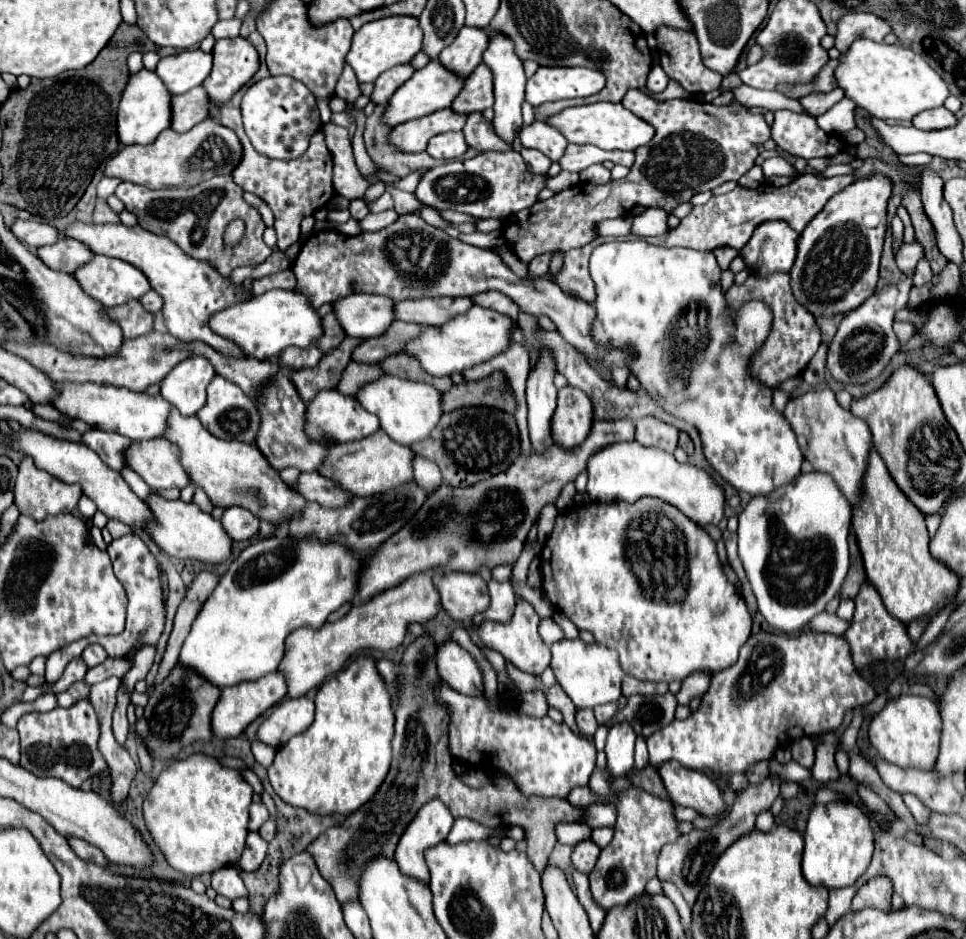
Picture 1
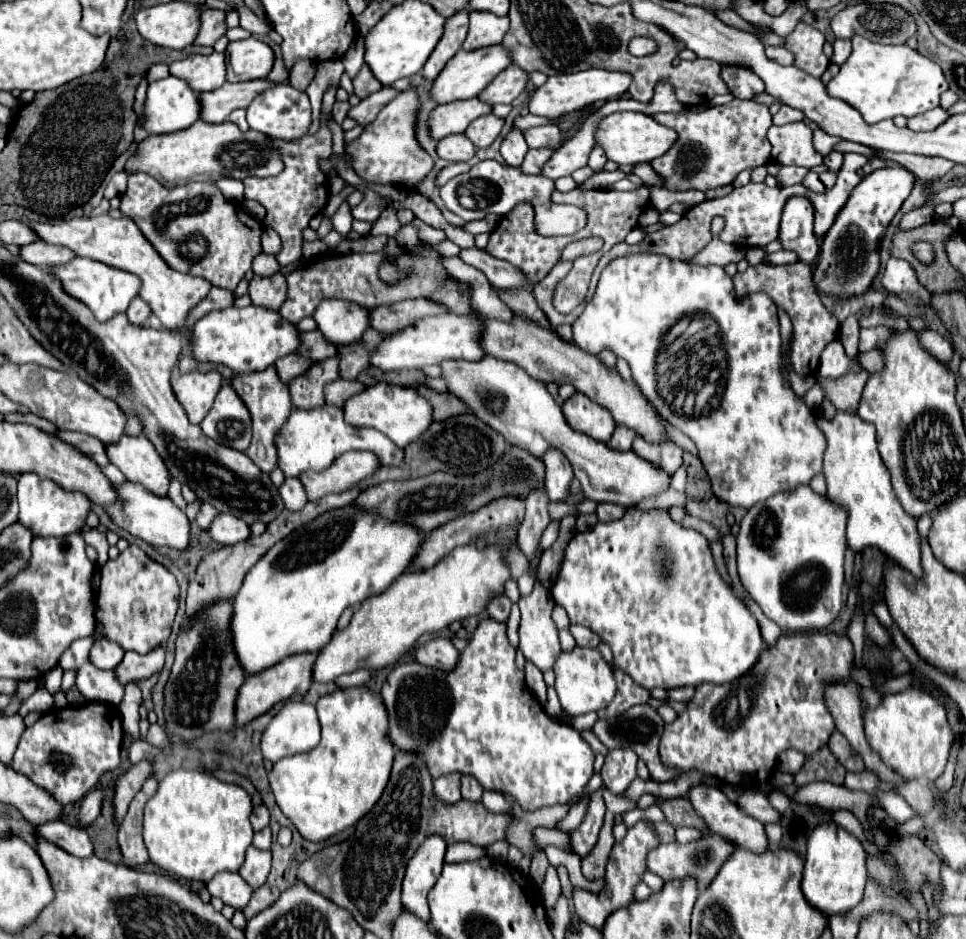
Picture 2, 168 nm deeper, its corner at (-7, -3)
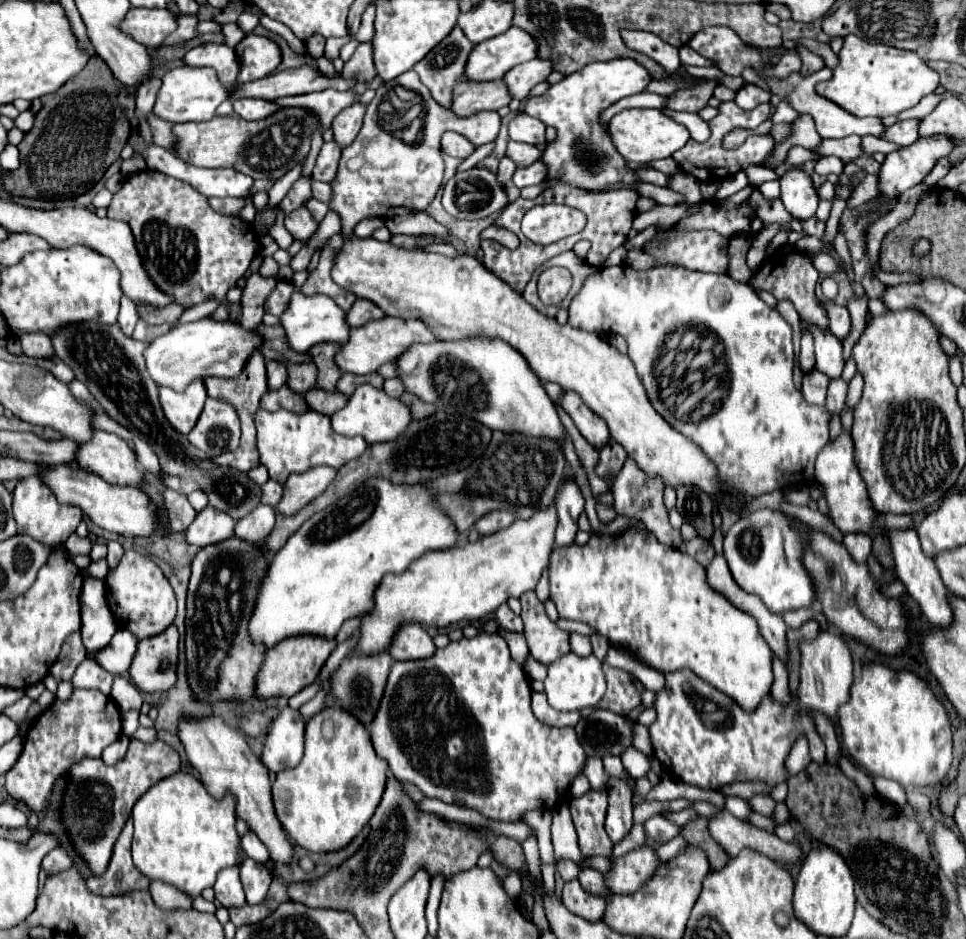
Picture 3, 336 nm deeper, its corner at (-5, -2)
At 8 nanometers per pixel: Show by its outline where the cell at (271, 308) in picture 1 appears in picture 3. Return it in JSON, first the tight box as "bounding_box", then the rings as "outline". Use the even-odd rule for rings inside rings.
{"bounding_box":[144,319,262,391],"outline":[[[200,319],[188,325],[172,327],[168,333],[158,335],[144,351],[146,371],[158,387],[170,387],[182,391],[190,381],[198,377],[236,377],[242,373],[246,359],[258,349],[262,337],[258,331],[250,331],[230,321]]]}

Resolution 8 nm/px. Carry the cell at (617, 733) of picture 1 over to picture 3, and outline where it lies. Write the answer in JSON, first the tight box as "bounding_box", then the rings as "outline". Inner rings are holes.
{"bounding_box":[606,779,632,843],"outline":[[[626,779],[608,781],[608,815],[606,833],[612,843],[620,843],[632,829],[632,793]]]}

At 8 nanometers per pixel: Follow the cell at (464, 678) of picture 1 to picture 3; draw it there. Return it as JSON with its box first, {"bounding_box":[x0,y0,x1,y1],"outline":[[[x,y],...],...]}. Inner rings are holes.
{"bounding_box":[388,623,436,661],"outline":[[[408,623],[396,631],[388,651],[396,661],[406,661],[406,659],[426,659],[434,655],[436,647],[430,635],[422,629],[422,625]]]}

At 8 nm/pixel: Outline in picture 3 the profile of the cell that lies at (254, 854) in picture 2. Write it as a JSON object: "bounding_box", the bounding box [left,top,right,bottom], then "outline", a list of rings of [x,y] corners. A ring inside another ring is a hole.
{"bounding_box":[240,857,272,905],"outline":[[[246,857],[242,861],[240,879],[244,885],[248,905],[258,905],[258,903],[262,903],[262,899],[266,899],[268,887],[272,883],[272,873],[266,869],[268,869],[266,865],[260,865],[260,863],[252,861],[250,857]]]}

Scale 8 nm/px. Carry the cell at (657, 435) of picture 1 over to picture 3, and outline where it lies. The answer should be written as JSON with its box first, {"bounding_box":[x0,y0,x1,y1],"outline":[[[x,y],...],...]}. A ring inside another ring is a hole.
{"bounding_box":[612,459,682,547],"outline":[[[626,459],[622,471],[618,473],[616,481],[612,483],[612,495],[614,495],[614,509],[616,509],[618,515],[640,519],[650,533],[654,533],[658,539],[662,539],[662,543],[666,543],[670,547],[680,547],[682,545],[680,531],[672,529],[670,523],[668,523],[668,511],[666,511],[664,499],[662,499],[664,497],[662,481],[660,479],[650,479],[648,475],[644,475],[632,459]]]}

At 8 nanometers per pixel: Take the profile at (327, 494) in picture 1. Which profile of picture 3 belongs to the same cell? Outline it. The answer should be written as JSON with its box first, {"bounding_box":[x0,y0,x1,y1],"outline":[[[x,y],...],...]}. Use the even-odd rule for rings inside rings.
{"bounding_box":[260,481,282,507],"outline":[[[266,481],[266,483],[262,485],[260,503],[274,507],[280,499],[282,499],[282,485],[280,485],[280,483],[274,483],[274,481]]]}

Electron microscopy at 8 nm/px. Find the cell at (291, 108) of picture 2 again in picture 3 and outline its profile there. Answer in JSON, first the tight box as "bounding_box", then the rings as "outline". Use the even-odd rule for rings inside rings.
{"bounding_box":[232,99,280,121],"outline":[[[234,99],[232,105],[234,105],[234,113],[248,119],[248,121],[264,119],[280,109],[278,105],[274,105],[266,99]]]}

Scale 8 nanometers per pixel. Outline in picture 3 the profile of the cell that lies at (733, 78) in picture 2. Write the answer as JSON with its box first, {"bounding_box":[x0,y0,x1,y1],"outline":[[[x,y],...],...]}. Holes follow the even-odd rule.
{"bounding_box":[736,85,770,111],"outline":[[[744,85],[738,93],[736,93],[736,105],[738,107],[742,107],[744,111],[750,111],[750,109],[754,109],[756,105],[760,105],[760,103],[766,103],[766,101],[770,101],[770,93],[768,91],[764,91],[764,89],[760,89],[760,87],[756,87],[756,85]]]}

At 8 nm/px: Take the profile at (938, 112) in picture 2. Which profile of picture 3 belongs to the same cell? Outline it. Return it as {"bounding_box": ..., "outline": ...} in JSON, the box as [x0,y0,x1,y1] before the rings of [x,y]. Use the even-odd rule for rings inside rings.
{"bounding_box":[884,119,918,145],"outline":[[[908,119],[908,121],[898,121],[892,127],[886,129],[884,141],[896,143],[896,145],[908,145],[918,139],[918,119]]]}

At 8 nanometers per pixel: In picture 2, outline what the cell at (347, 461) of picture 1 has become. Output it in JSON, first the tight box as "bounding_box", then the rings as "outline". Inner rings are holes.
{"bounding_box":[300,450,382,500],"outline":[[[356,450],[336,458],[320,472],[304,472],[300,480],[308,492],[308,500],[316,500],[326,494],[340,494],[356,488],[362,480],[376,474],[380,466],[382,464],[374,452]]]}

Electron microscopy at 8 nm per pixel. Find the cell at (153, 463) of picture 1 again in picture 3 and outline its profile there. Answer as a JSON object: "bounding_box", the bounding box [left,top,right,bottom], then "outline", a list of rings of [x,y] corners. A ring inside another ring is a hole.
{"bounding_box":[74,431,142,487],"outline":[[[94,431],[86,443],[78,443],[74,461],[80,469],[90,471],[114,485],[140,487],[142,471],[136,467],[136,453],[124,439],[112,433]]]}

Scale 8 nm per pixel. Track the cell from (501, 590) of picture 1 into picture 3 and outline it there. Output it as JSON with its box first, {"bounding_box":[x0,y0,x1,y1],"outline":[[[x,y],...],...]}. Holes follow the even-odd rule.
{"bounding_box":[370,633,586,821],"outline":[[[482,633],[482,635],[476,635],[472,639],[462,637],[460,641],[450,641],[448,647],[438,649],[428,659],[394,661],[390,677],[388,677],[388,685],[386,685],[386,691],[384,691],[384,697],[382,697],[382,703],[380,703],[380,709],[374,717],[374,723],[370,725],[370,739],[372,739],[374,751],[388,763],[394,777],[416,785],[426,797],[436,797],[444,803],[454,803],[454,805],[460,805],[460,807],[474,809],[474,811],[482,813],[484,817],[488,817],[492,821],[520,821],[526,811],[554,809],[562,801],[562,797],[568,791],[572,779],[580,773],[580,769],[586,761],[586,753],[582,751],[582,745],[578,743],[574,729],[572,727],[558,729],[558,727],[550,727],[550,725],[540,723],[532,713],[530,695],[532,695],[530,681],[526,679],[520,665],[510,657],[508,643],[502,635]]]}

